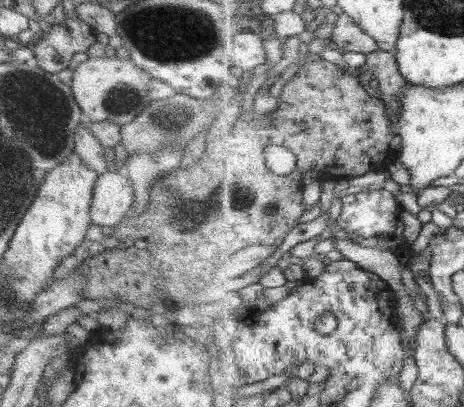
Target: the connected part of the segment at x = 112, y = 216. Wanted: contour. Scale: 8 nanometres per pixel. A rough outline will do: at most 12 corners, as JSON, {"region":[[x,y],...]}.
{"region":[[98,175],[89,205],[90,224],[119,224],[133,203],[127,179]]}

